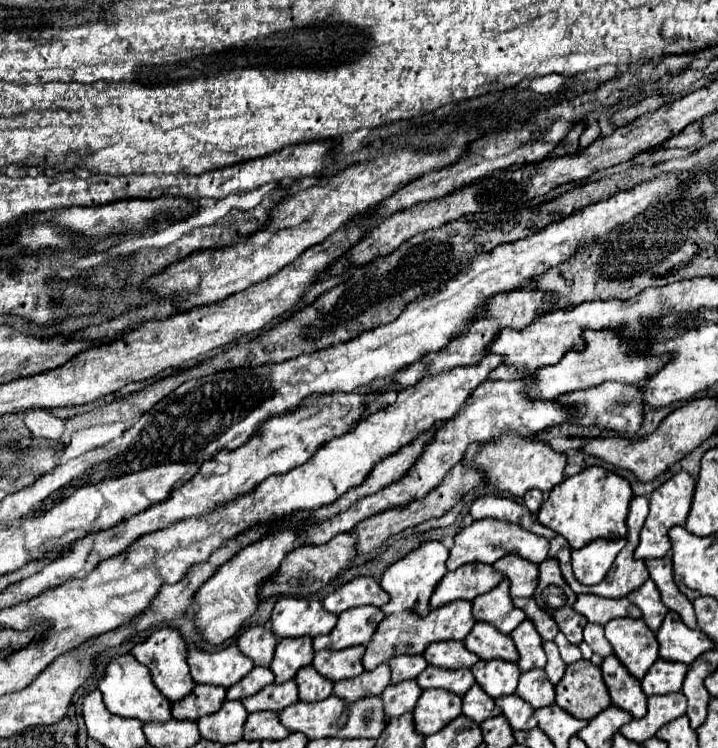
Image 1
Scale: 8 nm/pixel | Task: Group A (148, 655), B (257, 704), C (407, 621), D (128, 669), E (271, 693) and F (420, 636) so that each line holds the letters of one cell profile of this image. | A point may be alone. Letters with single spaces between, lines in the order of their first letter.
A
B E
C F
D

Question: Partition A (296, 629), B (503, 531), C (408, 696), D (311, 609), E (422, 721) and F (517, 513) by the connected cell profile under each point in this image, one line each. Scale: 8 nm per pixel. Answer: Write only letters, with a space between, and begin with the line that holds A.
A D
B
C
E
F

